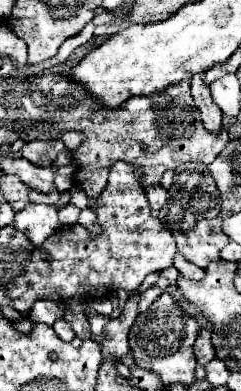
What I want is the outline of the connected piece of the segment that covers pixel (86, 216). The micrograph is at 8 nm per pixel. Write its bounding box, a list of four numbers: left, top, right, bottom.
[78,209,101,236]

